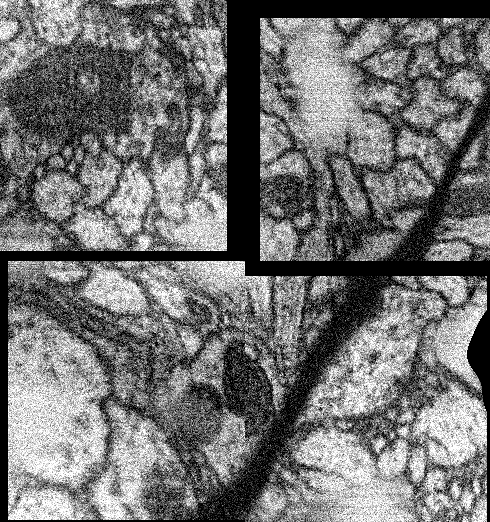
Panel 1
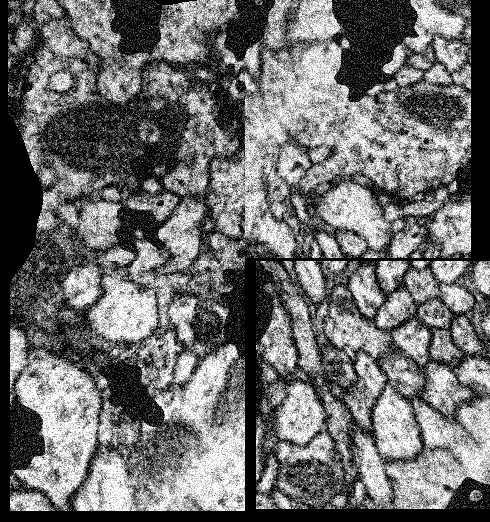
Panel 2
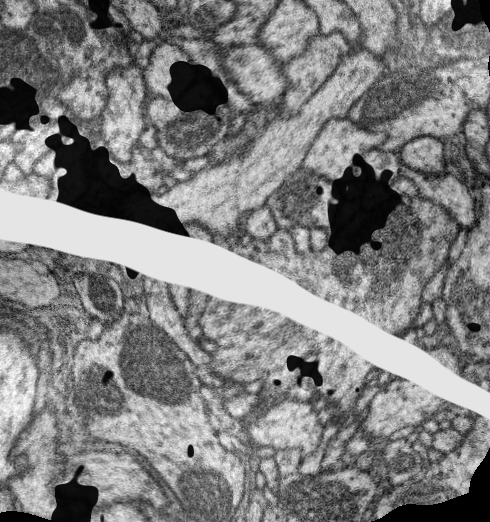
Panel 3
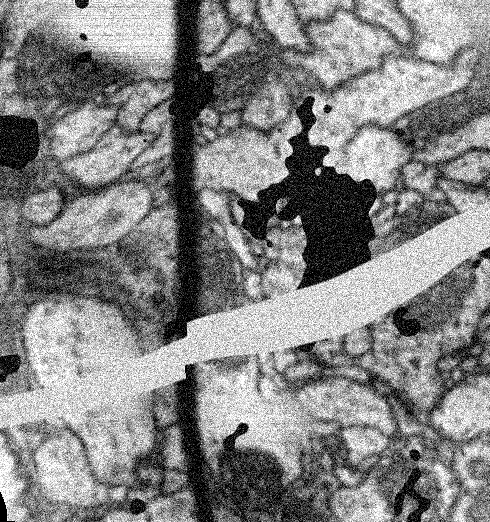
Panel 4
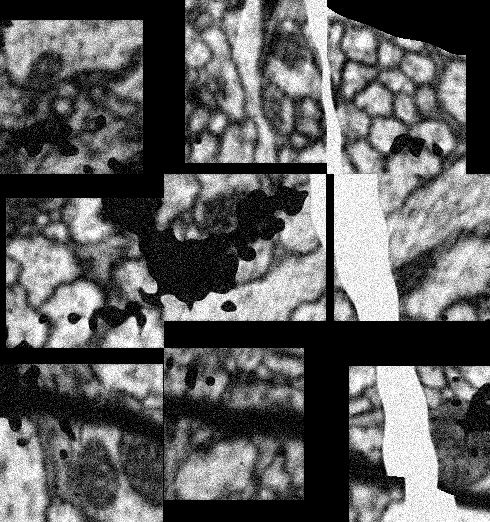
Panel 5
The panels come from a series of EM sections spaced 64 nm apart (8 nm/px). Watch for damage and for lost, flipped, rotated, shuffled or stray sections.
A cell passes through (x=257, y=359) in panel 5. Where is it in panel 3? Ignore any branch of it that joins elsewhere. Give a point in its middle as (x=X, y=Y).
(x=260, y=224)

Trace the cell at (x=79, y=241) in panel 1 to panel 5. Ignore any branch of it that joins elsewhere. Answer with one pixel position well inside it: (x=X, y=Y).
(x=16, y=324)

